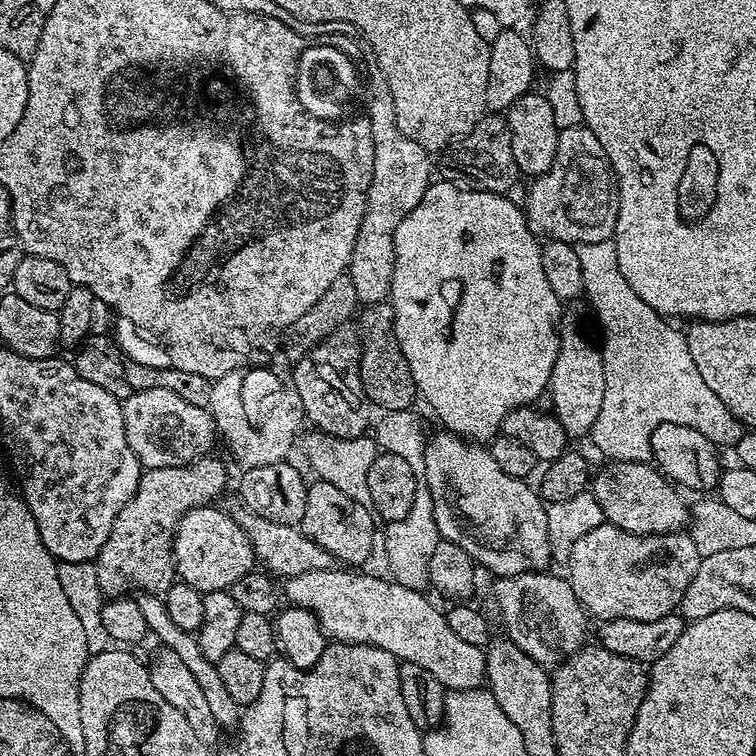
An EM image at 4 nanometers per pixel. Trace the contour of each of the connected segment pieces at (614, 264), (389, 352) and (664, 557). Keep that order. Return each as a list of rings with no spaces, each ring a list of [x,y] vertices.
[[[615,239],[589,244],[576,245],[578,262],[582,262],[583,295],[588,296],[592,308],[596,311],[596,320],[600,323],[600,332],[604,335],[604,344],[600,348],[600,357],[604,363],[606,374],[606,394],[602,398],[602,410],[598,410],[598,418],[590,433],[590,440],[596,443],[596,448],[609,461],[648,462],[652,460],[650,438],[662,422],[674,422],[682,426],[690,426],[717,446],[729,444],[735,446],[746,433],[745,425],[730,411],[702,382],[702,374],[698,374],[698,366],[694,366],[694,358],[690,358],[688,338],[683,331],[675,328],[675,323],[661,316],[654,306],[646,306],[638,294],[626,282],[622,274],[622,266],[618,266],[618,250]]]
[[[391,303],[366,304],[358,312],[358,331],[360,334],[360,377],[364,393],[367,394],[369,401],[376,404],[384,412],[394,410],[409,410],[413,407],[412,403],[417,403],[418,393],[416,383],[410,374],[410,366],[406,366],[406,358],[396,341],[396,323],[394,322],[394,310]]]
[[[605,522],[574,542],[566,561],[566,579],[571,582],[578,602],[589,617],[597,616],[600,622],[614,618],[638,618],[638,622],[650,622],[671,616],[679,609],[680,599],[686,594],[686,586],[690,586],[694,574],[698,574],[700,562],[698,549],[687,531],[640,535]]]

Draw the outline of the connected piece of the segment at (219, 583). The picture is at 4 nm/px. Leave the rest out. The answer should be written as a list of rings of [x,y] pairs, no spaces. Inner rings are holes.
[[[216,507],[191,508],[176,523],[176,532],[172,536],[172,557],[177,577],[202,593],[231,589],[232,584],[253,571],[257,563],[250,538],[246,538],[231,514]]]

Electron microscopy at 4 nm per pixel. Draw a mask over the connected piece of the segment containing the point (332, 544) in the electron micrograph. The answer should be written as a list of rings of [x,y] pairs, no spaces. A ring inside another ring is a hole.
[[[313,479],[308,484],[306,494],[306,512],[302,514],[299,527],[322,550],[332,555],[333,561],[344,566],[364,566],[372,552],[372,543],[377,543],[378,528],[372,525],[374,516],[361,503],[322,479]],[[341,560],[341,561],[340,561]]]

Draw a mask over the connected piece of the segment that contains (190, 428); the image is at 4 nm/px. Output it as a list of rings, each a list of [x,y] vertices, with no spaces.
[[[142,390],[130,394],[123,402],[122,422],[126,426],[126,442],[130,450],[140,459],[141,465],[145,469],[169,468],[170,466],[182,466],[183,464],[193,464],[202,456],[207,456],[213,451],[212,443],[217,442],[218,433],[216,424],[207,408],[190,406],[190,402],[178,398],[178,394],[173,394],[171,390]]]

